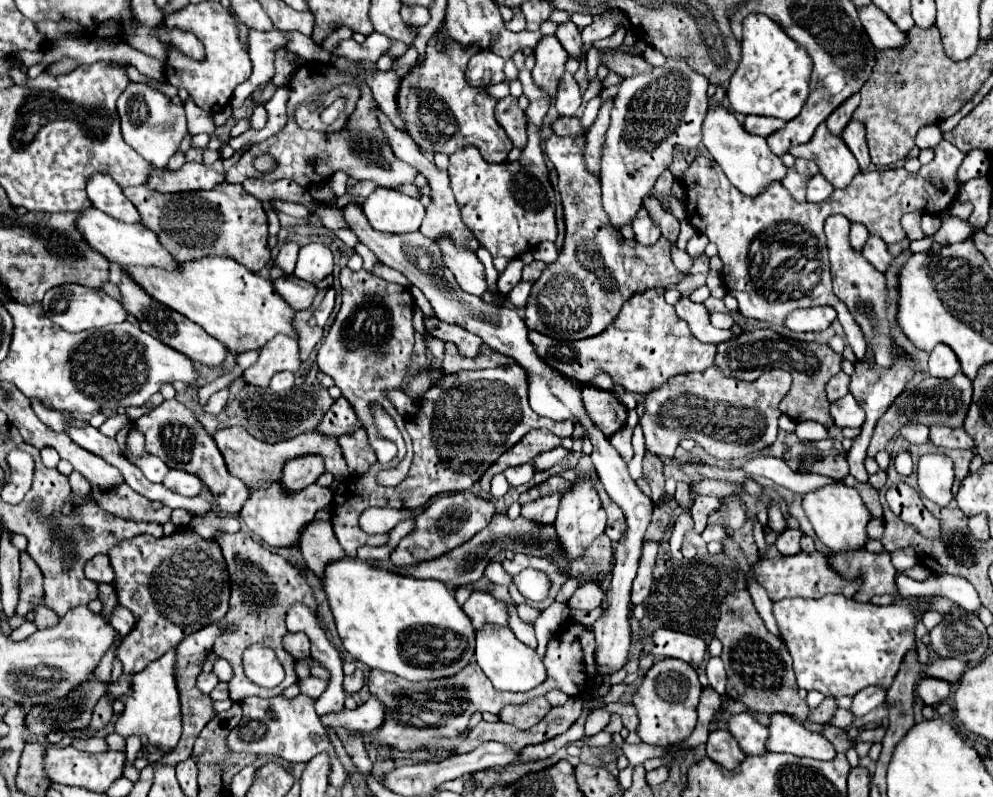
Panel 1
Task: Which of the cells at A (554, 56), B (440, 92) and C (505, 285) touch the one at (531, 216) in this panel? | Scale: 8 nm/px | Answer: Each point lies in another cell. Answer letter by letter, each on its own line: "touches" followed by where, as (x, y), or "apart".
A: touches (538, 86)
B: touches (480, 153)
C: touches (507, 263)

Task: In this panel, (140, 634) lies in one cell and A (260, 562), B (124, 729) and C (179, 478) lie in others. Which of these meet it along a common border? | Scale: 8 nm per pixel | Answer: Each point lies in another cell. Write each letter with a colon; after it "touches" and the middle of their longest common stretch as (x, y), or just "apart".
A: touches (229, 581)
B: touches (153, 660)
C: apart

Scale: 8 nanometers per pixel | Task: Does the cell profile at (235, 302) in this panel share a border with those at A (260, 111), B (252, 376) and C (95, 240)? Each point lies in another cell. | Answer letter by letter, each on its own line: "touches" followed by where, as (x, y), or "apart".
A: apart
B: touches (278, 334)
C: touches (153, 266)

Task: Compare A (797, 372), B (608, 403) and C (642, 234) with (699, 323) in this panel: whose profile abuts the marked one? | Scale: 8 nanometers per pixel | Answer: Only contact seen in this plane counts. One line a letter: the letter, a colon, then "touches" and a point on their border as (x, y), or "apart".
A: touches (726, 340)
B: apart
C: apart

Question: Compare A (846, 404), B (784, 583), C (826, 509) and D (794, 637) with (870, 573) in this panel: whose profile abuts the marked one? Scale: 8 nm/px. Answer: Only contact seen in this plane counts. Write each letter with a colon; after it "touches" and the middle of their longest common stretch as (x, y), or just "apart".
A: apart
B: touches (840, 572)
C: touches (848, 552)
D: touches (860, 600)

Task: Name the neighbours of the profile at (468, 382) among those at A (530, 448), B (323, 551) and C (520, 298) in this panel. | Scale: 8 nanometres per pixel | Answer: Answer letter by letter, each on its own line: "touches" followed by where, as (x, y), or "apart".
A: touches (517, 443)
B: touches (337, 539)
C: apart

